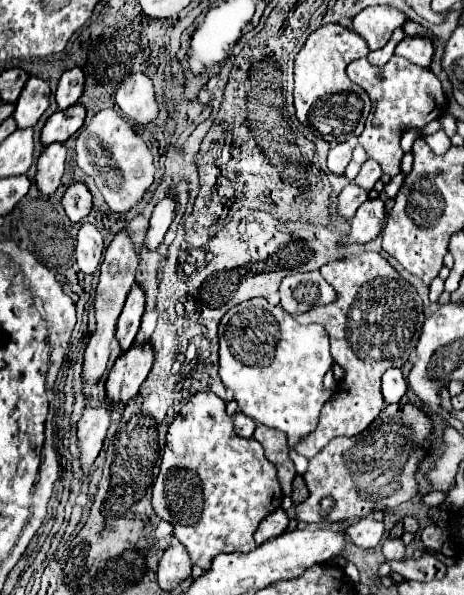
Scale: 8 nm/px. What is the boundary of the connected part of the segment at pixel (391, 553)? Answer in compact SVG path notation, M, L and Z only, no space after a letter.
M385 540L383 544L383 554L389 560L397 560L403 562L405 560L405 546L401 540Z

